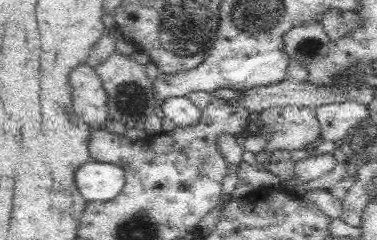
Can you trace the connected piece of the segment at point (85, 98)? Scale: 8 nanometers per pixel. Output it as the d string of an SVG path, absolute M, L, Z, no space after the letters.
M78 65L69 75L72 108L91 129L101 129L108 116L108 96L95 68Z

